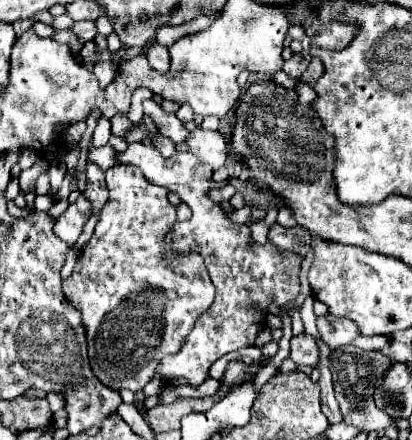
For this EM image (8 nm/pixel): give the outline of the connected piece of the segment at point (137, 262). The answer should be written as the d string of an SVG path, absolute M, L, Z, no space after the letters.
M113 165L105 171L105 179L109 199L101 209L101 217L95 225L91 241L83 247L69 279L63 281L63 291L67 301L81 313L89 361L95 377L115 391L129 389L139 393L155 375L155 365L159 365L165 355L179 351L179 345L191 331L195 317L199 317L211 305L215 287L199 253L177 255L173 261L165 261L163 257L163 237L175 223L175 207L167 199L169 189L149 183L143 177L143 171L135 165Z

